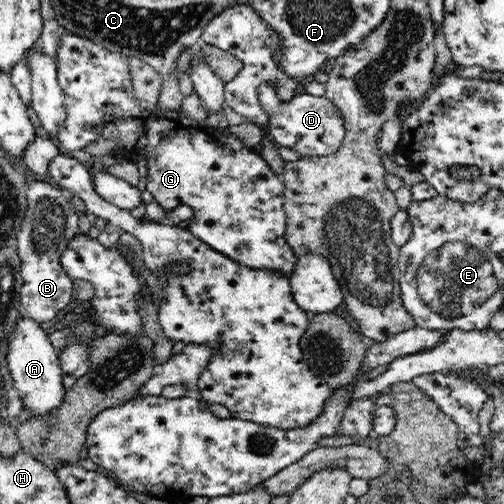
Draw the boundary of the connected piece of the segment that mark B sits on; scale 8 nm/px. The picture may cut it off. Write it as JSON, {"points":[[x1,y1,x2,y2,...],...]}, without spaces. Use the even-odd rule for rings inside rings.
{"points":[[35,181,27,189,27,212,17,234,17,255,20,257,20,274,23,280,21,288,21,302,23,313,34,323,50,322,58,316,68,305,77,304,75,291,72,288,72,279,62,264,62,255,67,251,76,234,80,233,78,221,80,213,72,205,72,192,56,186,51,181]]}

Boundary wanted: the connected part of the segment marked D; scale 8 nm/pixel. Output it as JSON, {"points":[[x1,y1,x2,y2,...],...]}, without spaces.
{"points":[[264,82,258,86,258,102,269,114,269,136,272,136,270,139,278,147,292,148,304,157,326,156,340,148,346,132,345,122,343,113,329,98,300,91,288,102,281,102,277,97,274,82]]}

